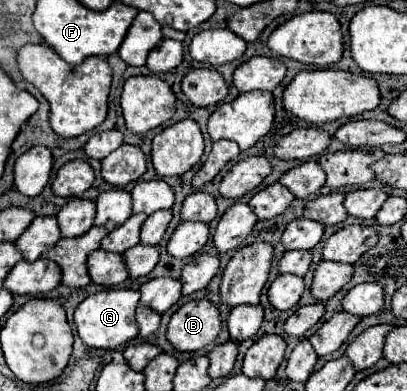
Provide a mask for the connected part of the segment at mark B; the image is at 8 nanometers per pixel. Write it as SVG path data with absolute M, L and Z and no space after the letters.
M207 300L185 302L169 320L167 338L179 352L195 352L213 344L221 330L219 308Z

